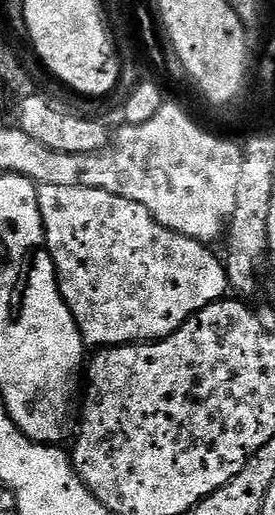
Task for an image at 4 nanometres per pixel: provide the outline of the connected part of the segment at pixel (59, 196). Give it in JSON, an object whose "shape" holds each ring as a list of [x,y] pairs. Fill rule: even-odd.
{"shape":[[[38,185],[37,194],[39,195],[39,211],[45,228],[45,245],[49,248],[53,264],[57,266],[57,286],[61,289],[61,298],[67,303],[86,346],[112,347],[115,345],[136,345],[147,341],[161,341],[165,337],[170,337],[188,317],[194,317],[203,307],[213,305],[226,296],[229,280],[225,274],[222,258],[216,257],[209,250],[212,248],[206,242],[184,237],[160,225],[151,215],[151,211],[147,211],[147,207],[143,207],[131,199],[111,195],[102,189],[88,189],[87,187]]]}

